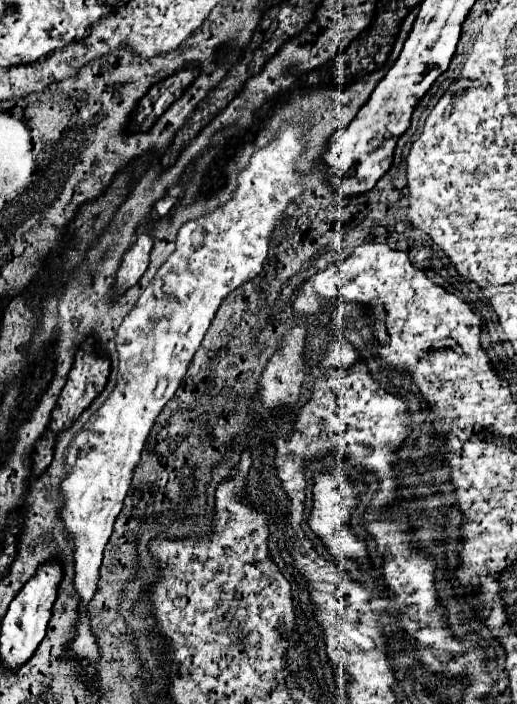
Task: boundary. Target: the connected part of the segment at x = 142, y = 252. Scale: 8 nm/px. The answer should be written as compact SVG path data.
M141 225L137 231L137 243L125 253L125 259L117 273L117 291L125 291L125 287L133 287L139 277L145 273L151 253L151 235L147 235L151 227Z

